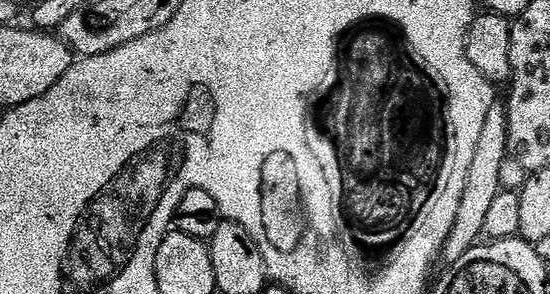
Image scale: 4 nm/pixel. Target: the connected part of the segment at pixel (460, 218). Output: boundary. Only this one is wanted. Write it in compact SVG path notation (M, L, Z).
M491 103L488 110L488 119L476 142L476 150L472 157L472 163L468 165L468 178L464 186L464 194L460 194L460 210L456 210L456 222L452 222L452 230L448 234L446 244L442 248L440 256L447 265L453 266L468 250L472 250L483 239L484 217L492 207L496 194L504 189L500 186L500 165L508 155L508 114L505 103Z

